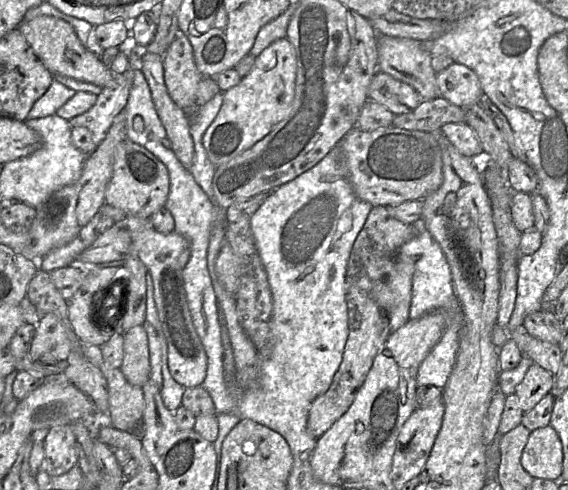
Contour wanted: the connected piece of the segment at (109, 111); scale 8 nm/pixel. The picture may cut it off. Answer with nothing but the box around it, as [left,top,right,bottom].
[69,68,133,146]

